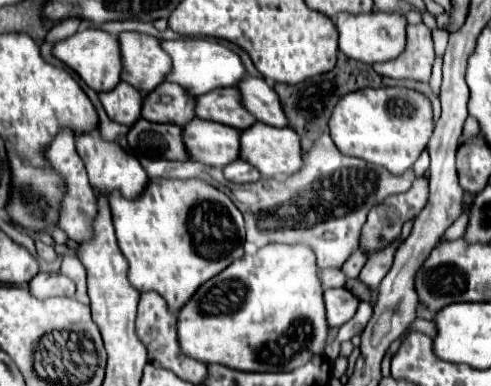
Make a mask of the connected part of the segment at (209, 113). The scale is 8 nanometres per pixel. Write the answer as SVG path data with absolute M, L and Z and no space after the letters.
M223 87L209 91L195 99L195 117L217 121L239 131L251 127L255 117L241 107L241 97L235 87Z

